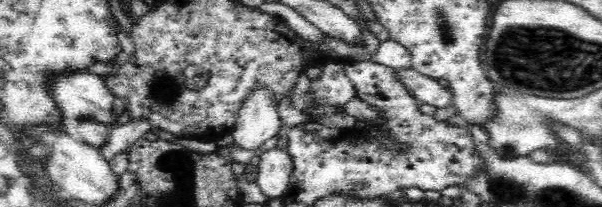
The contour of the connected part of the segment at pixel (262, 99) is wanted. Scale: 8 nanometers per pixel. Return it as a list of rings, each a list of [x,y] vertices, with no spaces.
[[[256,89],[247,96],[229,131],[236,146],[253,150],[259,148],[265,140],[277,136],[281,125],[272,92],[269,89]]]

